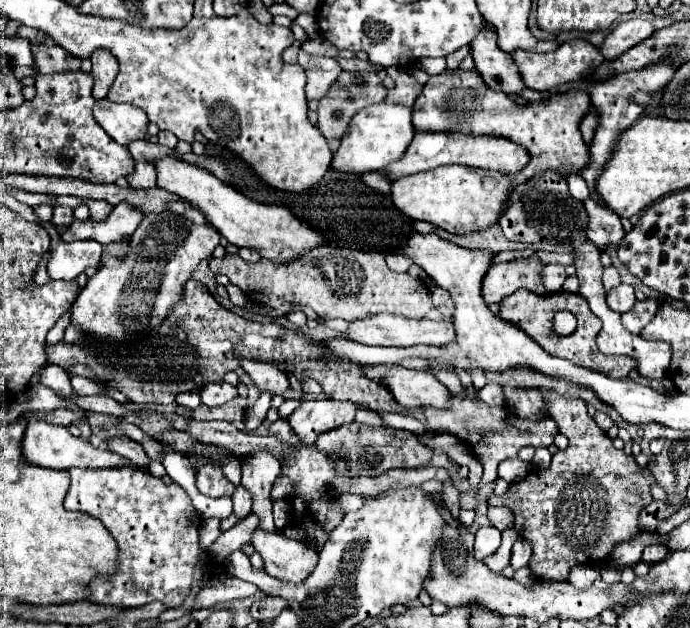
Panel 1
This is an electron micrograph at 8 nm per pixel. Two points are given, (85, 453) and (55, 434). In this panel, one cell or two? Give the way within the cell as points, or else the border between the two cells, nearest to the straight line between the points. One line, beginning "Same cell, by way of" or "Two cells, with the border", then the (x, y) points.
Same cell, by way of (71, 448)

